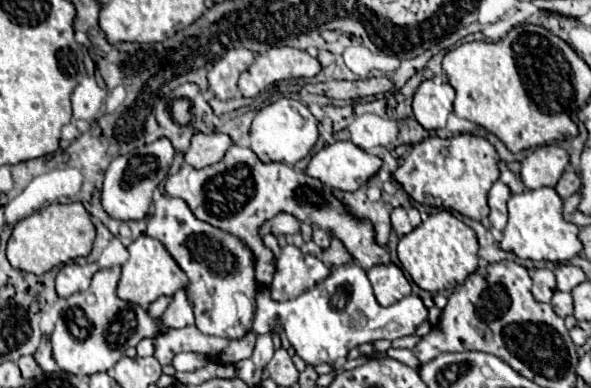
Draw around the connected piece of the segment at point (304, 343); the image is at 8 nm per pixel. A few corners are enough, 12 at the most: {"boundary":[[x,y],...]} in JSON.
{"boundary":[[356,262],[290,302],[256,298],[254,332],[284,328],[306,364],[394,340],[428,318],[418,296],[374,298]]}

